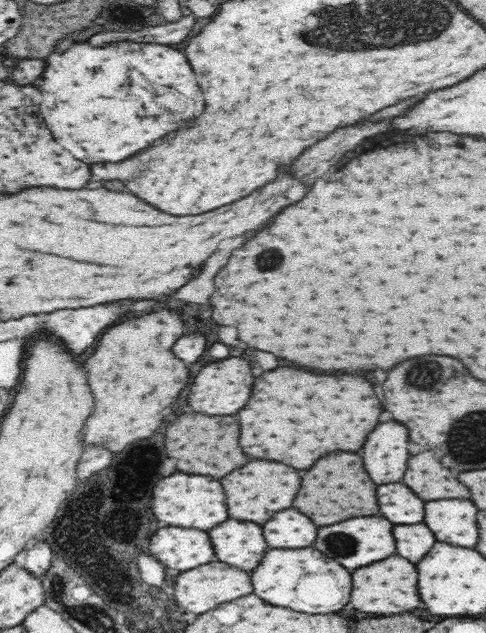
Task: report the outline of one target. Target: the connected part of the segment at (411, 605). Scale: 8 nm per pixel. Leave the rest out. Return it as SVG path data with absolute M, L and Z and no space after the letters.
M387 557L373 565L365 565L351 573L353 589L351 589L351 605L361 613L371 615L395 615L417 609L421 599L417 595L417 571L415 567L401 557Z

